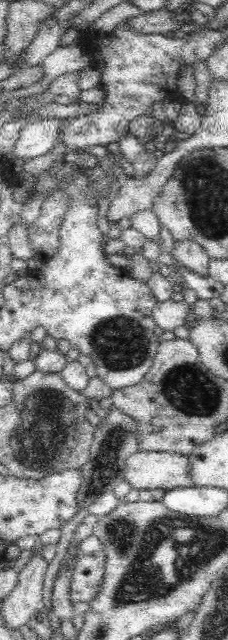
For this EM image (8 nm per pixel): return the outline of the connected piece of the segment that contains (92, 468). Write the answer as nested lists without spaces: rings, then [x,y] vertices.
[[[113,406],[108,410],[107,418],[96,426],[89,461],[80,469],[84,481],[82,481],[82,485],[78,489],[78,497],[76,497],[79,509],[91,506],[96,499],[100,498],[100,495],[114,492],[115,487],[125,481],[126,461],[136,451],[139,451],[136,422]]]

